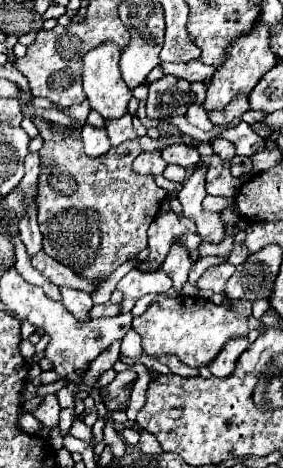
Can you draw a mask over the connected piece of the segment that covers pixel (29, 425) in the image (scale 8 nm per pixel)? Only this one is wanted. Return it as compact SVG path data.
M22 412L18 424L20 424L20 428L22 428L24 432L28 432L28 434L34 434L34 432L38 432L38 430L42 428L42 424L40 424L32 414L28 414L28 412Z

